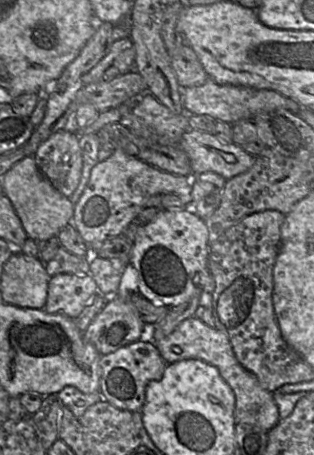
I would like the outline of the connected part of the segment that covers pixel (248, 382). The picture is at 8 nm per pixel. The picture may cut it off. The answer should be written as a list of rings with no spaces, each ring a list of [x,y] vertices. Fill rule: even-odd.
[[[193,316],[181,322],[171,334],[153,342],[167,363],[184,359],[199,359],[216,366],[220,375],[235,393],[236,424],[247,423],[269,432],[279,423],[279,410],[273,394],[264,389],[257,378],[240,364],[228,337],[217,328]]]

